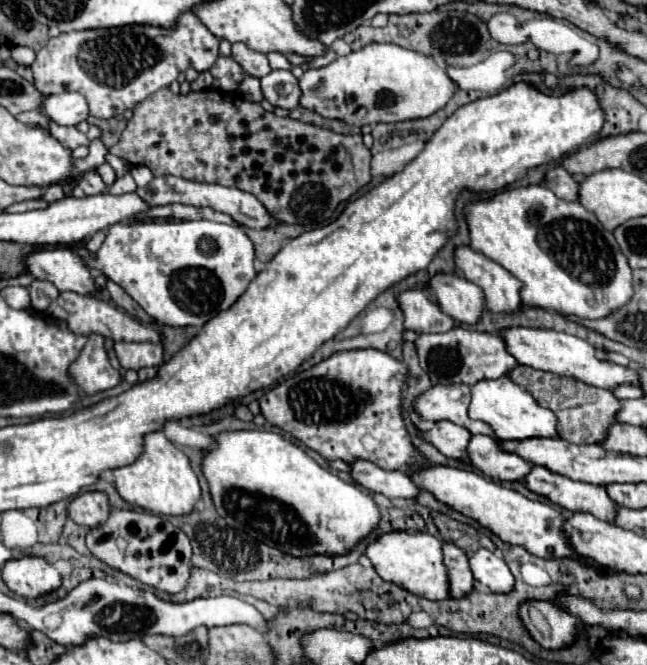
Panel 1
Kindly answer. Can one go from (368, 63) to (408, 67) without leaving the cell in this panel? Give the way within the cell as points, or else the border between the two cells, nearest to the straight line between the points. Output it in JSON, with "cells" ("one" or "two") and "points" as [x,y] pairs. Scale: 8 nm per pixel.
{"cells":"one","points":[[389,62]]}

